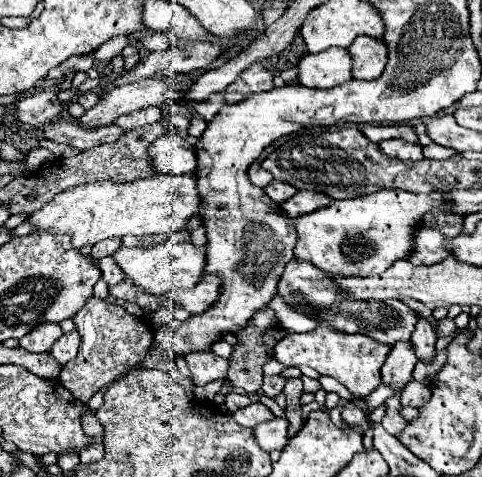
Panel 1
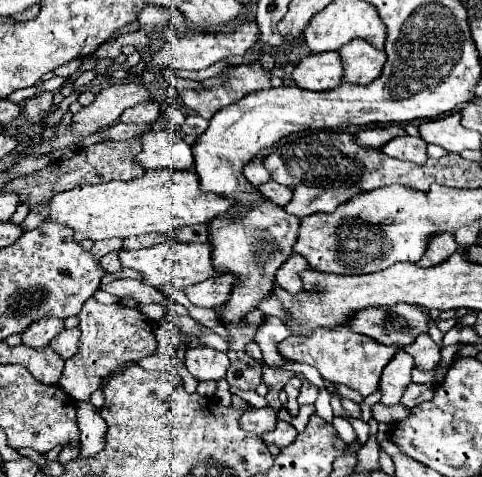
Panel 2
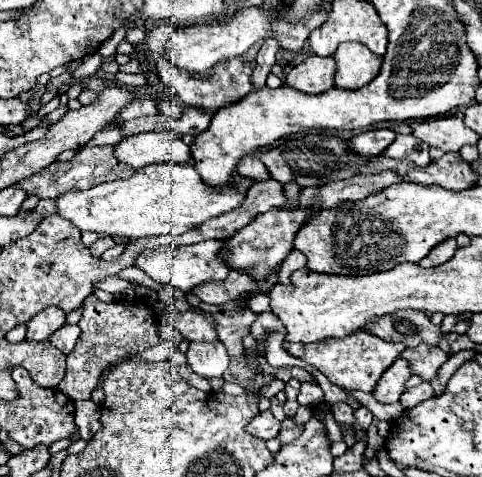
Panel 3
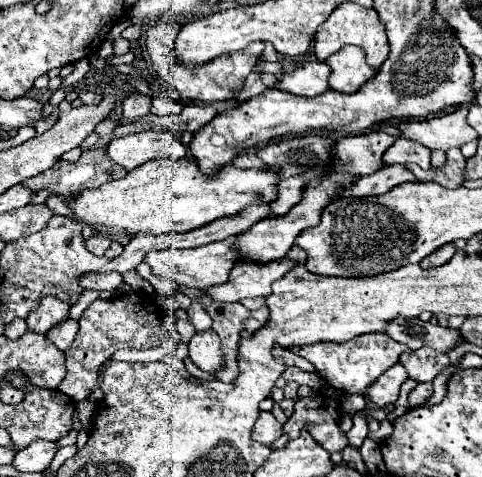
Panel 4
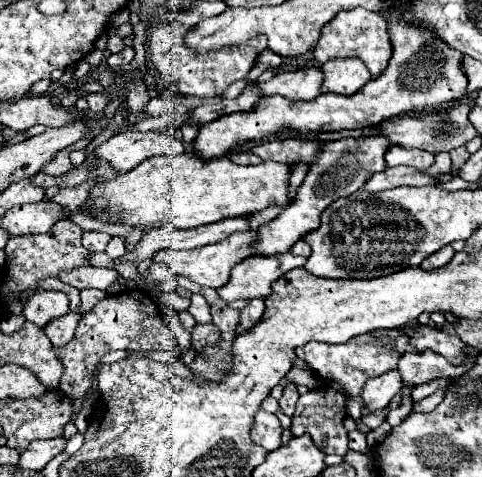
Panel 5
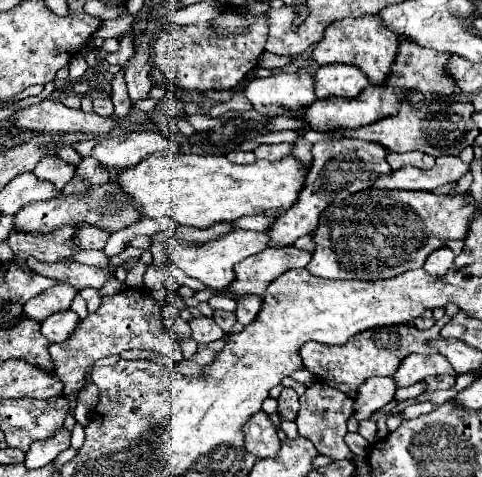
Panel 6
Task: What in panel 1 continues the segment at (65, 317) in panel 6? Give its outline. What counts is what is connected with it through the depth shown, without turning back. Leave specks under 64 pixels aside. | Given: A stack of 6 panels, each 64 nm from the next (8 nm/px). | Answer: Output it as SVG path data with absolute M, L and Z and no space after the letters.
M70 332L70 334L64 334L50 350L50 354L54 356L54 360L62 366L62 364L68 364L72 358L76 358L78 354L78 344L80 344L80 336L78 332Z

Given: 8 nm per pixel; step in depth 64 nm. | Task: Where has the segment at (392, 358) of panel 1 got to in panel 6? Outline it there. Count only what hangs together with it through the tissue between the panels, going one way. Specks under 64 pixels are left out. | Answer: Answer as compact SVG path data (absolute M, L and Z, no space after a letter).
M380 376L380 378L366 380L360 386L358 396L354 400L354 418L356 420L364 420L372 412L376 412L382 406L386 406L394 398L396 388L398 386L396 386L396 380L392 376L386 376L386 378Z

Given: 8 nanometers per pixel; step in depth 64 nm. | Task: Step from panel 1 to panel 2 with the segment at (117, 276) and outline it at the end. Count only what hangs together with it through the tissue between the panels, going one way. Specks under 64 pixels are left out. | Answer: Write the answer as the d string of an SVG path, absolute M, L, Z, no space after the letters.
M110 252L110 254L102 256L102 258L100 258L100 264L102 264L102 268L104 268L108 274L118 274L118 272L122 270L120 260L118 260L118 252Z

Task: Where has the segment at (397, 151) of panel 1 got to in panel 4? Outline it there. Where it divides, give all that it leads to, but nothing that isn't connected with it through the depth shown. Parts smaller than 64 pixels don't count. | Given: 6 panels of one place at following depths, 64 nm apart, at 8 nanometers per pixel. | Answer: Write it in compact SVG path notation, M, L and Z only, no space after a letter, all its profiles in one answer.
M396 138L396 142L384 152L384 164L406 164L414 162L420 168L430 168L430 150L422 144L416 144L416 140L408 138Z

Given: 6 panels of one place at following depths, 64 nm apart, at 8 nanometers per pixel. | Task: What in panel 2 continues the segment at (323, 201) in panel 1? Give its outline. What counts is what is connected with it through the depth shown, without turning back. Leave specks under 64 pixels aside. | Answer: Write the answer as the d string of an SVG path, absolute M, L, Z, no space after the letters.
M298 186L294 190L294 198L284 206L284 210L292 216L304 218L316 212L332 212L338 204L342 204L344 200L350 200L352 196L360 194L358 188L350 186L350 188L310 188L310 186Z

